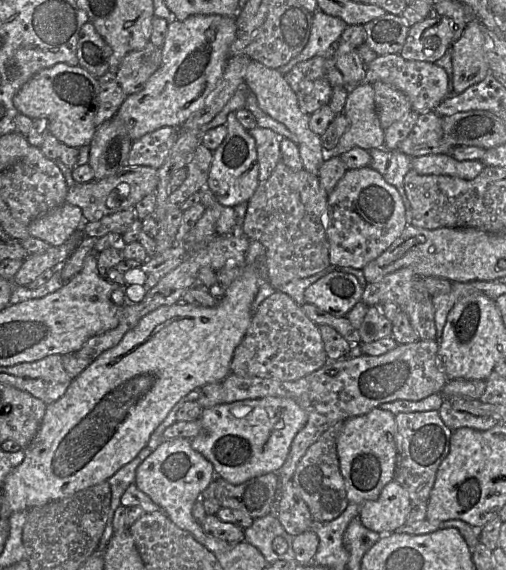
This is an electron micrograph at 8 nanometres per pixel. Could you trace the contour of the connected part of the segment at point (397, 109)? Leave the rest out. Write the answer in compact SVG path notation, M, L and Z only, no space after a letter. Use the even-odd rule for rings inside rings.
M376 81L372 83L377 116L383 130L412 111L407 96L393 86Z

